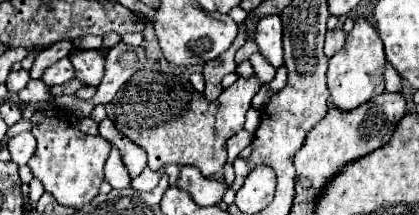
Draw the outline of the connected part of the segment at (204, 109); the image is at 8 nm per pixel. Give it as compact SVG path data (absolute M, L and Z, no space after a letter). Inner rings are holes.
M138 70L118 90L114 100L106 104L106 112L108 112L108 118L114 122L114 126L126 138L130 138L134 144L138 144L140 148L146 150L150 170L160 170L166 164L178 164L178 166L190 164L190 166L196 166L202 172L202 176L210 178L216 172L220 172L222 166L226 164L226 142L228 142L228 138L232 138L236 132L240 132L244 128L244 116L250 108L250 102L254 98L254 94L260 90L260 86L262 84L260 84L256 74L252 74L248 78L240 76L228 90L224 90L220 94L218 100L210 102L200 92L196 92L190 82L186 82L186 80L182 80L174 74Z

